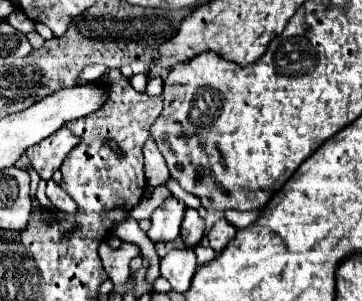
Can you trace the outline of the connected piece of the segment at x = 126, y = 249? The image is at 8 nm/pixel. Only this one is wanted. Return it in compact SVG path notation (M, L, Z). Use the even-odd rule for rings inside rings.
M123 241L121 247L117 247L117 249L109 247L107 243L101 245L99 255L101 255L103 267L105 267L109 279L113 281L113 285L123 285L123 283L129 279L129 275L131 275L131 271L129 271L129 261L131 261L133 257L137 257L139 253L141 253L139 245L129 243L129 241Z

